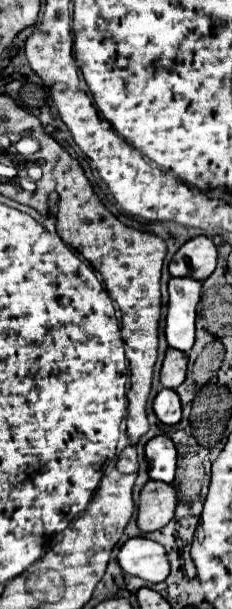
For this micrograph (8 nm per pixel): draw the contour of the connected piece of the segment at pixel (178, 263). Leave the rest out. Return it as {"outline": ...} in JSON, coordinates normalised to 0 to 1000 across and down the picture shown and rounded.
{"outline":[[[845,388],[810,394],[741,424],[724,443],[733,453],[793,456],[828,453],[845,460],[888,460],[931,440],[931,404],[897,388]]]}

